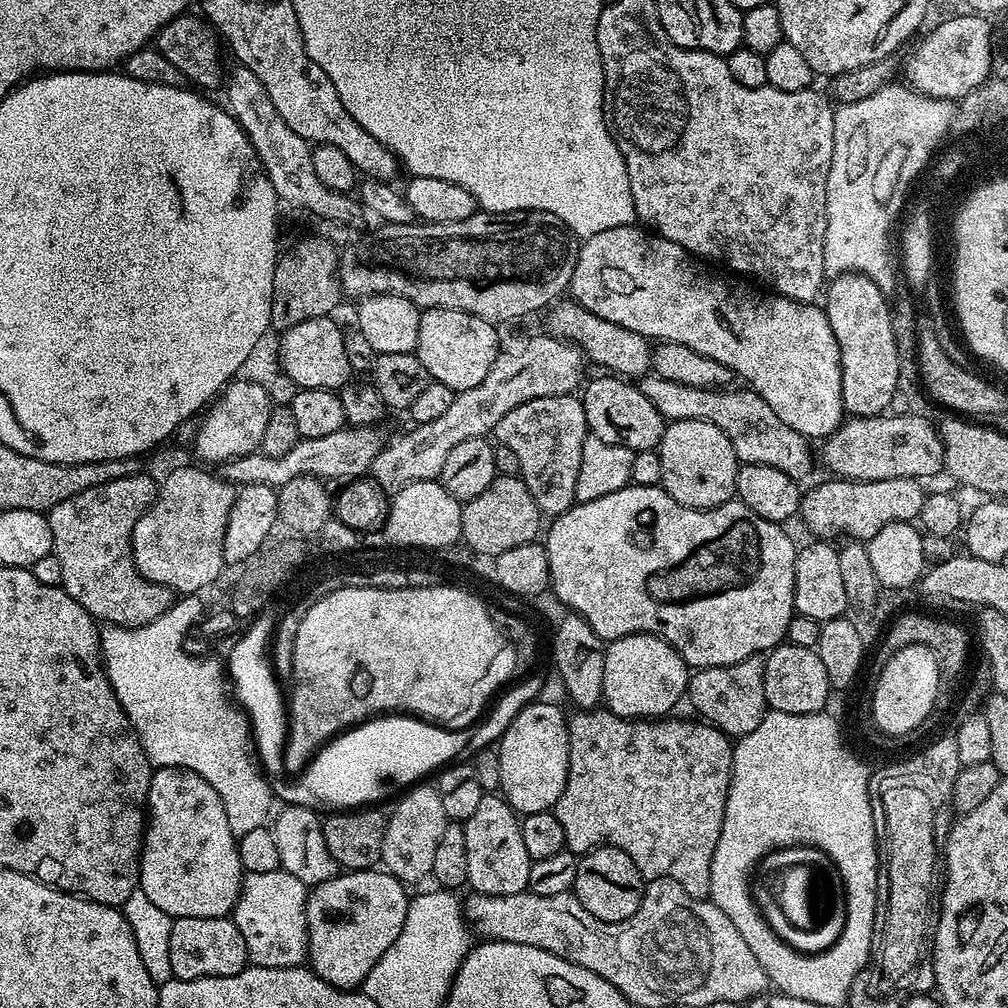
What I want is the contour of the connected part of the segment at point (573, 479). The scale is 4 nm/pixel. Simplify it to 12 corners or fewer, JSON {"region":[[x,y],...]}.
{"region":[[576,394],[522,402],[498,422],[540,513],[577,503],[588,435]]}

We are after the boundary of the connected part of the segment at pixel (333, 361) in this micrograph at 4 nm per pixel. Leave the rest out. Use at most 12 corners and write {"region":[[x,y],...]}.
{"region":[[332,318],[279,337],[281,370],[301,388],[339,390],[353,375]]}

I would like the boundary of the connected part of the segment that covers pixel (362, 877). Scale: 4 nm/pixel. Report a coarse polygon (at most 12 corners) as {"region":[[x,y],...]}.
{"region":[[348,870],[306,902],[316,976],[359,989],[402,934],[387,870]]}

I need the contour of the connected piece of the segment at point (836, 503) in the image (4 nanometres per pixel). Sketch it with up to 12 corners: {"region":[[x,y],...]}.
{"region":[[914,476],[828,478],[803,493],[816,538],[866,542],[915,521],[926,495]]}

